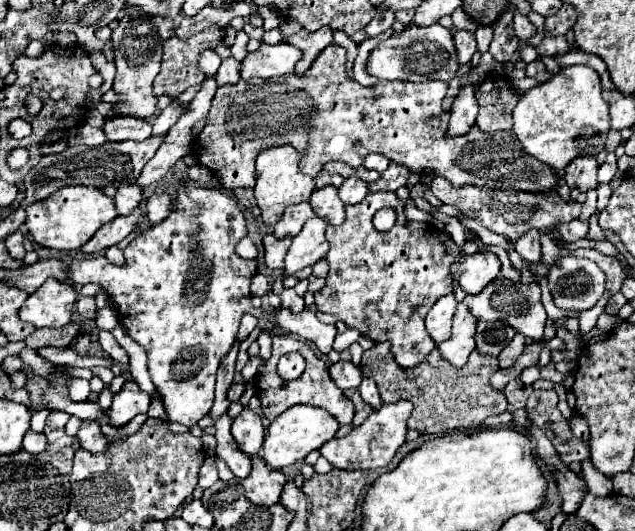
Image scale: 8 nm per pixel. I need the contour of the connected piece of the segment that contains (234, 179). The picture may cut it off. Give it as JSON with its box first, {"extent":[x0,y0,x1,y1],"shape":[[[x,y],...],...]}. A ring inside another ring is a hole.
{"extent":[193,44,557,194],"shape":[[[331,44],[322,50],[304,75],[291,73],[283,82],[265,82],[263,98],[267,98],[267,120],[263,120],[263,124],[251,124],[251,132],[231,132],[229,142],[221,136],[197,136],[193,144],[195,158],[205,166],[211,164],[209,168],[227,190],[253,188],[257,154],[265,148],[285,144],[305,152],[305,160],[300,161],[299,167],[313,178],[331,160],[357,168],[367,154],[381,154],[389,158],[389,162],[407,166],[415,174],[433,172],[449,180],[455,188],[479,186],[487,190],[507,188],[541,194],[557,190],[557,172],[529,156],[511,132],[487,134],[473,124],[467,134],[449,136],[449,112],[443,110],[447,82],[433,80],[413,84],[393,80],[365,88],[347,78],[345,62],[345,48]],[[431,116],[441,118],[439,128],[427,124]]]}

